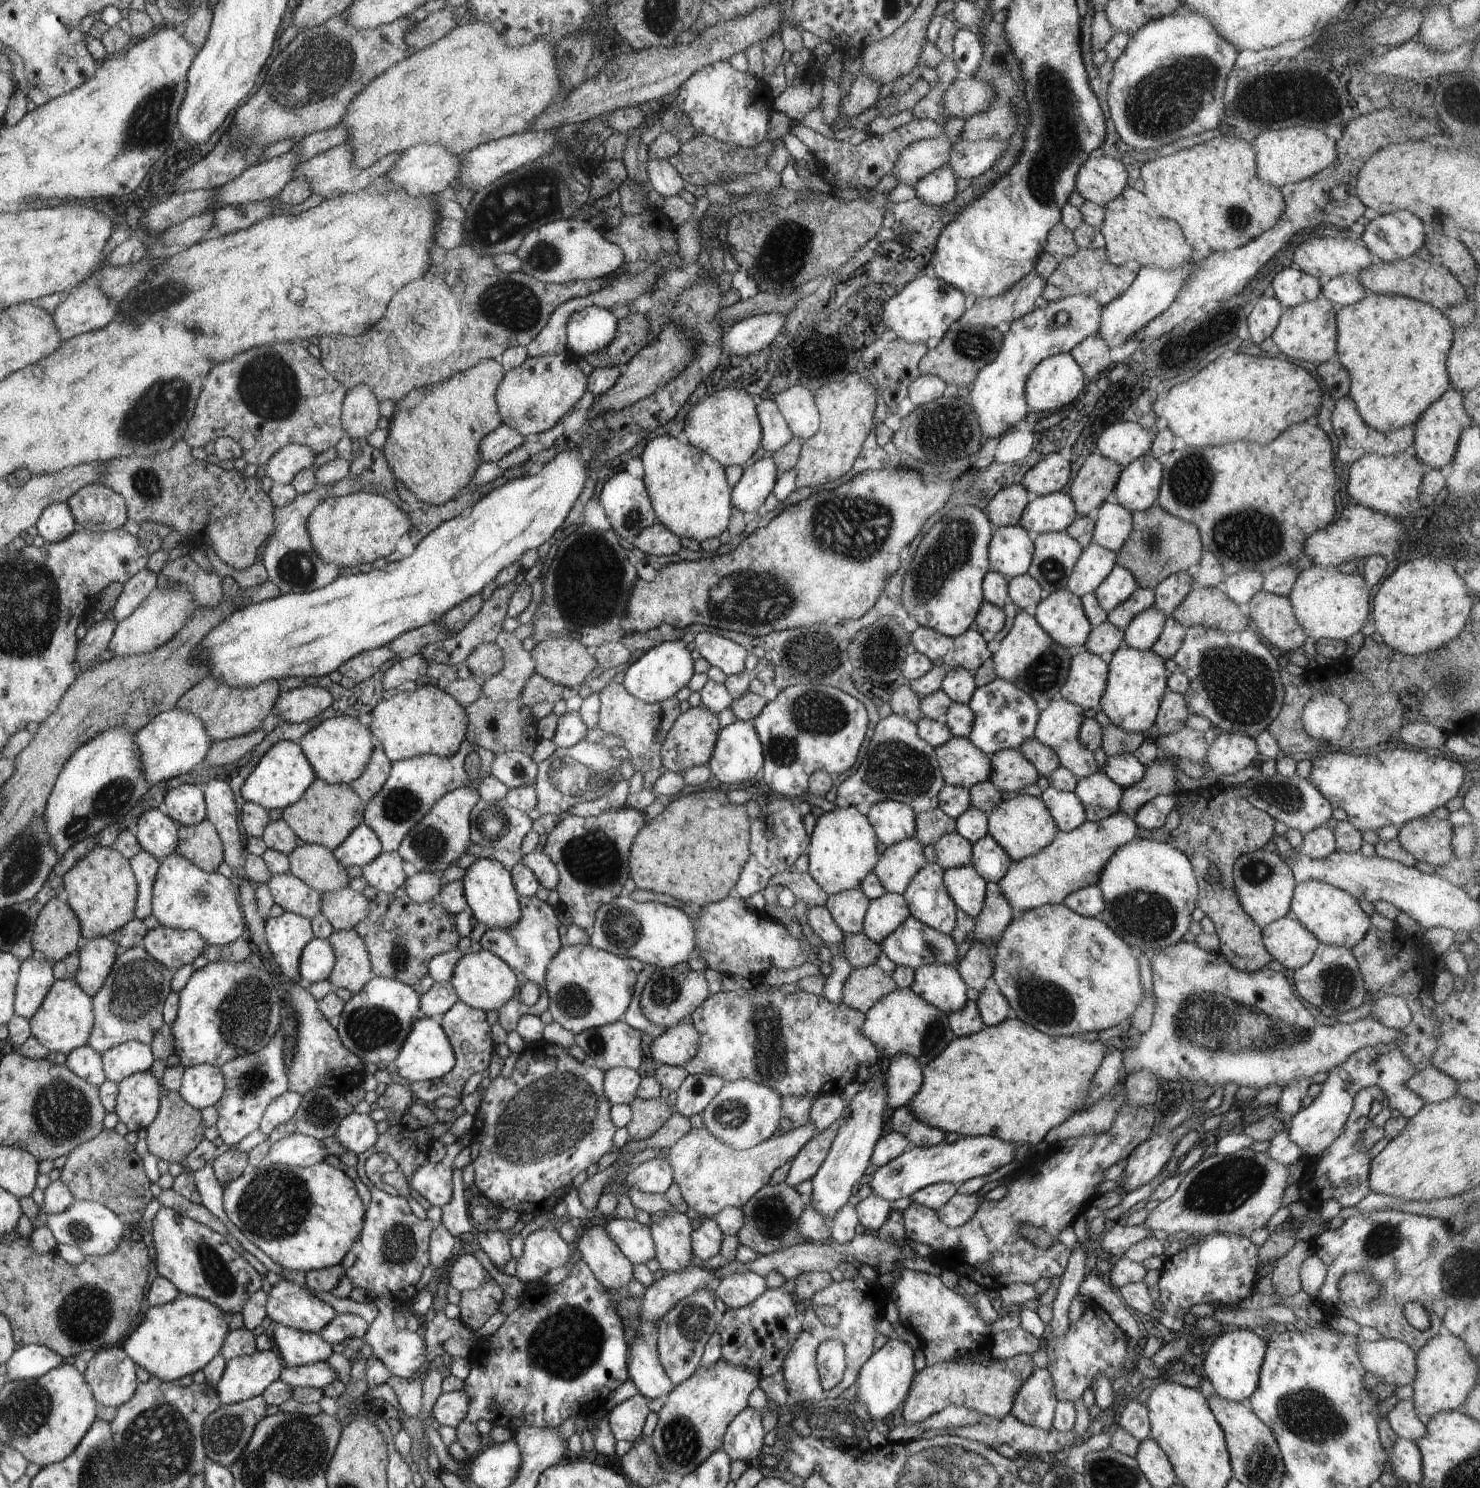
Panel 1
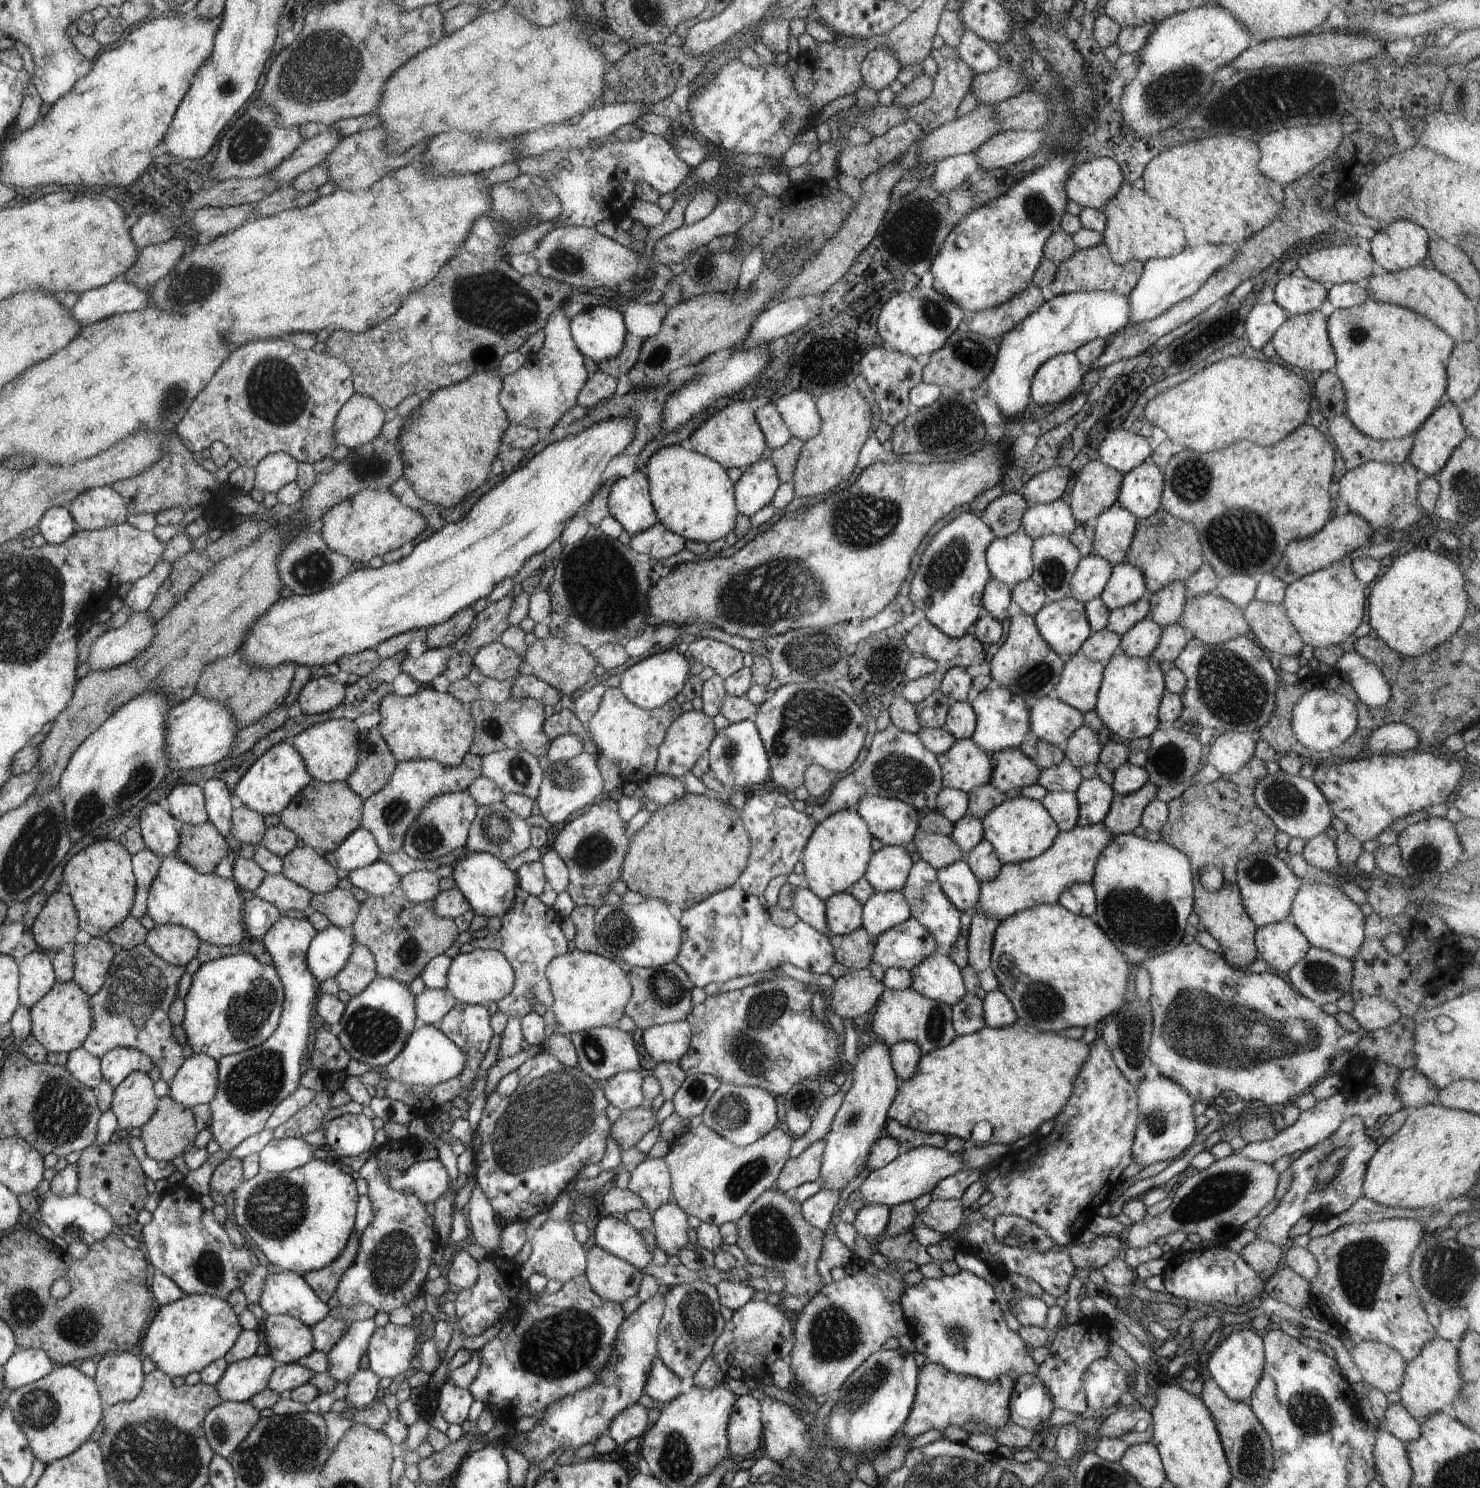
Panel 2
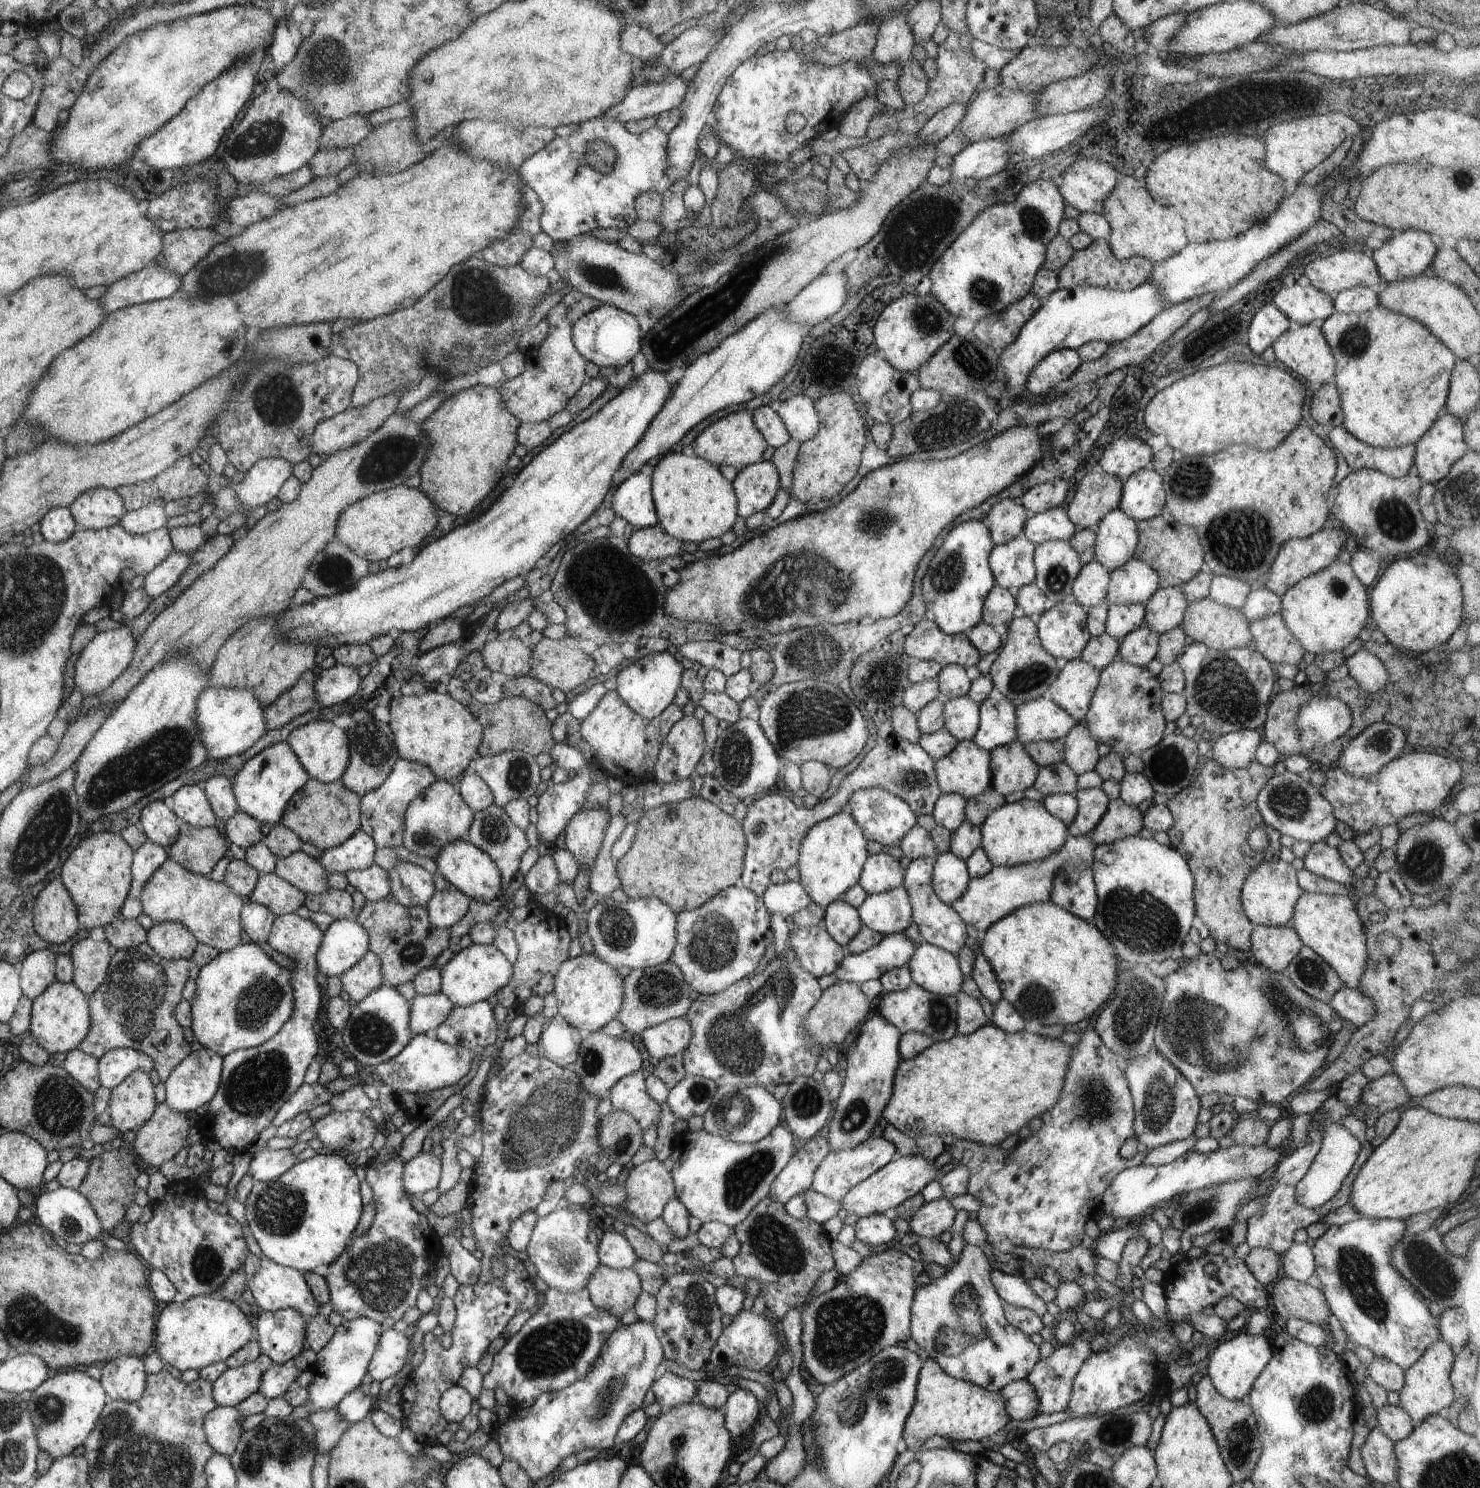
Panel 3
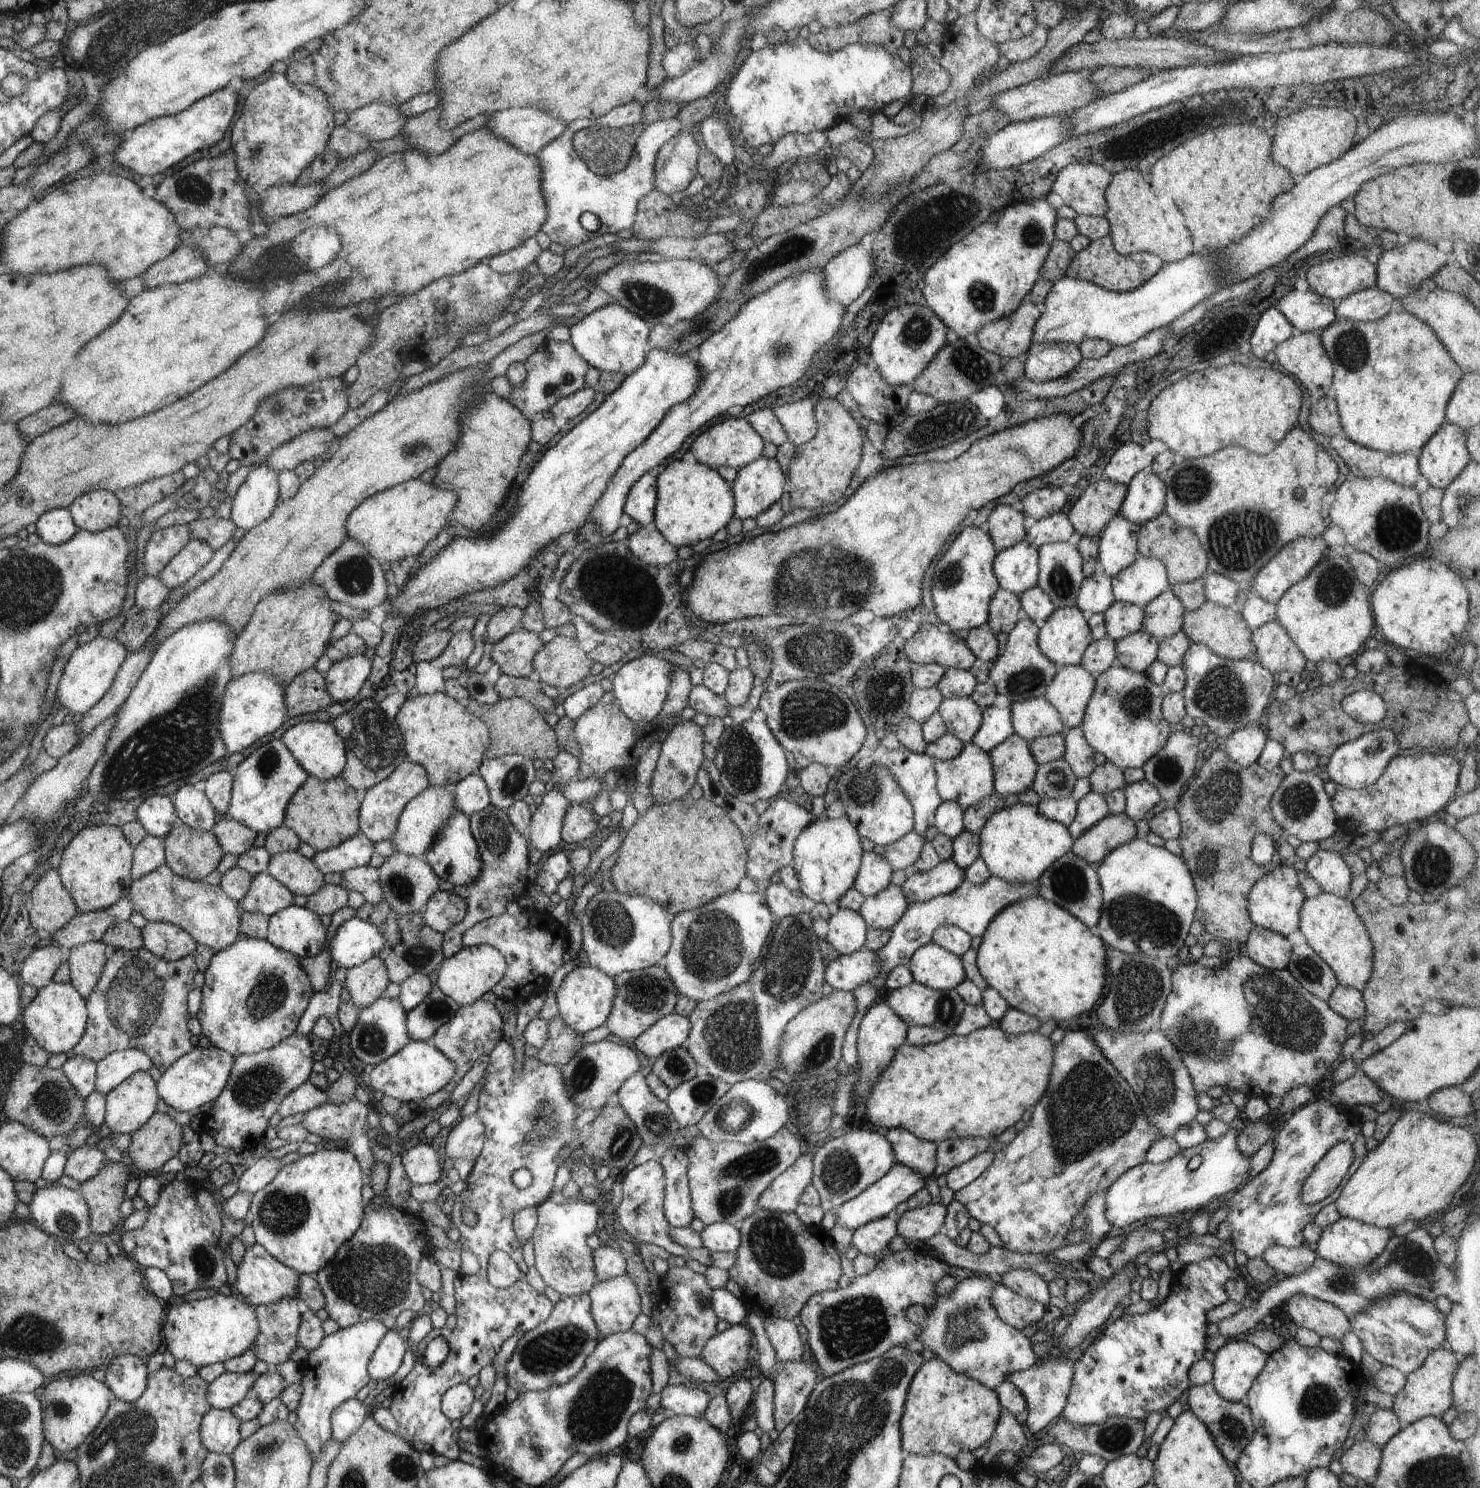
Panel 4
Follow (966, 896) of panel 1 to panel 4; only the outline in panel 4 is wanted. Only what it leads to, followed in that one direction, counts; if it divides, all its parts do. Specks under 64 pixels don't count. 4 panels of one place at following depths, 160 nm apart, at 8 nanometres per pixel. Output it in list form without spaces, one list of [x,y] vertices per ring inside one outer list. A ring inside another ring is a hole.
[[[946,859],[941,860],[932,870],[908,875],[901,887],[912,903],[921,903],[954,892],[964,879],[964,869],[954,860]]]

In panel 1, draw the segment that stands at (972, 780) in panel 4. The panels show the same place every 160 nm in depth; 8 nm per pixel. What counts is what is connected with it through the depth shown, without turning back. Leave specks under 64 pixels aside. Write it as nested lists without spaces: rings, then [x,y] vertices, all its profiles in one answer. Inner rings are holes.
[[[952,737],[942,746],[937,746],[935,753],[946,785],[969,789],[972,785],[987,781],[990,778],[992,770],[990,758],[978,750],[978,747],[974,746],[968,737]]]

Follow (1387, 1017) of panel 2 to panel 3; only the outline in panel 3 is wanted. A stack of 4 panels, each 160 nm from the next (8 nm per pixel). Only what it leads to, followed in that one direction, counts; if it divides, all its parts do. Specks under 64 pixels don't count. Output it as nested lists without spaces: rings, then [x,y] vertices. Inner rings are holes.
[[[1343,986],[1331,998],[1329,1005],[1340,1018],[1350,1020],[1358,1027],[1364,1026],[1375,1017],[1375,1004],[1358,989]]]

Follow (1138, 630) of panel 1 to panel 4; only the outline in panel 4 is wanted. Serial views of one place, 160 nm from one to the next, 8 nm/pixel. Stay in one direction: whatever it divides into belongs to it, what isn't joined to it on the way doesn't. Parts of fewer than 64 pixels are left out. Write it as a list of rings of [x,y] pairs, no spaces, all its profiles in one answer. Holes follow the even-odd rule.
[[[1142,630],[1129,634],[1115,644],[1115,664],[1144,673],[1150,663],[1157,659],[1158,649],[1158,638],[1149,632]]]

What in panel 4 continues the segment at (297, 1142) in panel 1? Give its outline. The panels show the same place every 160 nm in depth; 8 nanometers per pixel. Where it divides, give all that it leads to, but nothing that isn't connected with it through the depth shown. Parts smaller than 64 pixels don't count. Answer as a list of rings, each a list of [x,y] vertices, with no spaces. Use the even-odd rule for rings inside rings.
[[[269,1155],[259,1158],[247,1168],[240,1179],[236,1179],[240,1190],[253,1195],[262,1190],[282,1170],[283,1164],[280,1158]]]

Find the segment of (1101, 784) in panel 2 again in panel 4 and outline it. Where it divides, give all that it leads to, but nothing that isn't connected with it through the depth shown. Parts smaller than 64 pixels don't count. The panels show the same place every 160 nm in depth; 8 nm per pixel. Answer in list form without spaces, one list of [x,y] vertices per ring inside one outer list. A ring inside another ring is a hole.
[[[1091,790],[1077,802],[1076,816],[1067,826],[1071,837],[1077,839],[1085,830],[1100,822],[1110,813],[1105,795]]]

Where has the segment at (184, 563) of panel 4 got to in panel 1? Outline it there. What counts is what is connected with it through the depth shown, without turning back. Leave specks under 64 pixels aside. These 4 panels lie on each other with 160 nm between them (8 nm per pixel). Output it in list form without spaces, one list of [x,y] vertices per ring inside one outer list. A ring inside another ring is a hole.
[[[144,568],[136,573],[129,581],[123,583],[123,590],[112,608],[114,620],[119,623],[124,620],[141,600],[157,585],[157,574]]]

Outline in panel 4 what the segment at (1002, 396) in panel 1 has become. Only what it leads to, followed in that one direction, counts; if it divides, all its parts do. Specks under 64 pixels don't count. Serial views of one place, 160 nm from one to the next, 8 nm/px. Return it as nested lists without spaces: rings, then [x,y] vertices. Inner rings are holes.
[[[1223,252],[1193,253],[1185,259],[1164,263],[1144,284],[1125,293],[1109,291],[1094,283],[1064,276],[1054,282],[1045,296],[1043,313],[1034,325],[1031,342],[1079,345],[1084,339],[1100,339],[1116,346],[1136,342],[1151,330],[1172,324],[1204,298],[1226,287],[1224,259]]]

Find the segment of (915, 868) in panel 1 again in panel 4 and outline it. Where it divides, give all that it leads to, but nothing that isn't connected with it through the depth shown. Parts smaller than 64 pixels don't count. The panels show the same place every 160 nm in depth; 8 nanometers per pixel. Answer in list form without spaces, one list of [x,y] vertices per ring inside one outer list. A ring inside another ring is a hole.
[[[864,851],[853,887],[865,897],[874,896],[891,885],[893,872],[891,862],[884,855]]]

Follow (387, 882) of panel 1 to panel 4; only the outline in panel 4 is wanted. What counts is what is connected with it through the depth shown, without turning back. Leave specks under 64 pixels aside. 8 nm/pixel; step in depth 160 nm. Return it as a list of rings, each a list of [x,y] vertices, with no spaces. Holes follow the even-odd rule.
[[[369,864],[363,867],[356,867],[345,870],[342,886],[349,890],[360,892],[366,903],[377,905],[385,898],[384,888],[381,886],[381,873],[376,867]]]

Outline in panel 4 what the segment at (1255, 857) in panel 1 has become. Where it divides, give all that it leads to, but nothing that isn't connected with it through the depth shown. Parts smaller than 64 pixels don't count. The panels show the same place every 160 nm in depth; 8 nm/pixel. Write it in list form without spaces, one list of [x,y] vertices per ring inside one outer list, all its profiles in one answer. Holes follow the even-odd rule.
[[[1282,865],[1267,872],[1248,893],[1248,914],[1254,925],[1283,934],[1285,937],[1299,929],[1300,909],[1307,897],[1302,893],[1296,870],[1293,866]]]

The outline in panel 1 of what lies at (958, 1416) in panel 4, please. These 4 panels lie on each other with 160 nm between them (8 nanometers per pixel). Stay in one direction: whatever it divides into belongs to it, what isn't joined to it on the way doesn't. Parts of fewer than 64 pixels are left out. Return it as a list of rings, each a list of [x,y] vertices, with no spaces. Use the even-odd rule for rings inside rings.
[[[1026,1353],[1007,1359],[993,1361],[991,1359],[993,1357],[990,1357],[987,1366],[977,1362],[944,1361],[933,1365],[927,1364],[922,1371],[916,1372],[902,1406],[902,1414],[907,1424],[922,1422],[950,1405],[966,1407],[997,1419],[1011,1414],[1016,1393],[1022,1383],[1034,1372],[1035,1364],[1032,1362],[1031,1354]]]

